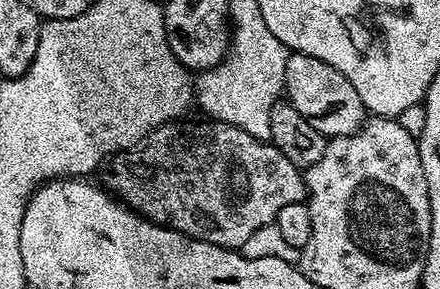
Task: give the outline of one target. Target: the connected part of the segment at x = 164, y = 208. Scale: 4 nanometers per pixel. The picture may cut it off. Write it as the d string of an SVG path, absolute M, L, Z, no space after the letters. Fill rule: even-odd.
M178 121L165 123L163 127L157 127L141 145L122 152L121 155L115 155L109 160L106 171L105 186L125 206L144 218L152 220L153 223L159 223L161 227L171 227L174 231L184 233L193 239L200 241L208 241L217 247L225 247L227 249L240 249L244 245L244 241L248 241L248 237L252 237L252 233L256 233L256 229L261 227L269 227L274 222L276 213L280 213L280 209L284 209L284 205L296 205L303 202L307 198L306 181L303 172L296 165L292 165L292 161L288 161L288 157L284 157L284 153L280 153L280 149L276 149L273 143L261 143L254 139L244 129L234 127L228 123L203 121L204 123L190 123L187 127L181 127L183 124Z

